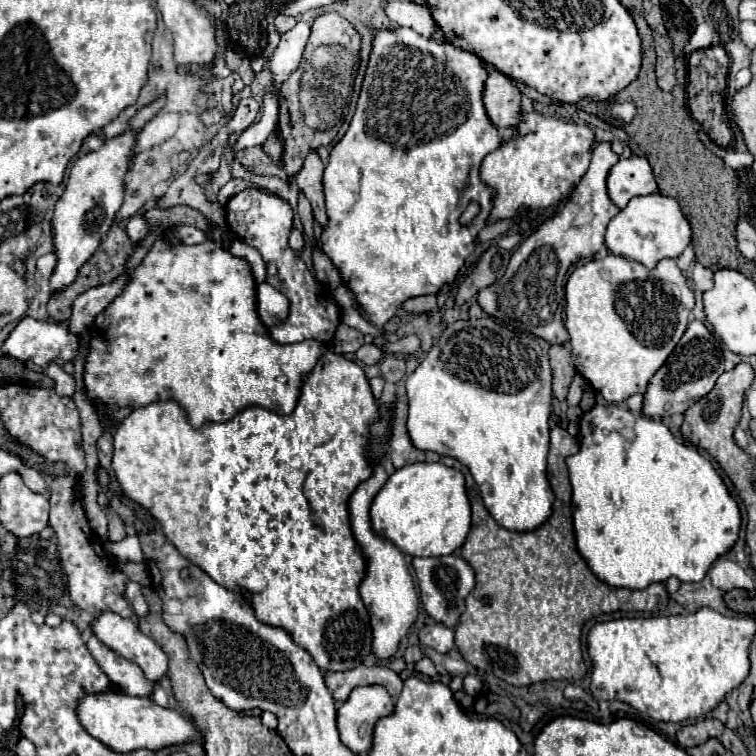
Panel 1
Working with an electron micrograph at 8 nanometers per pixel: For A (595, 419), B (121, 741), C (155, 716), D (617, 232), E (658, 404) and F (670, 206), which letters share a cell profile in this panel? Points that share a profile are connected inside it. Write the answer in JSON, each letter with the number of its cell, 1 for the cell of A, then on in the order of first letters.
{"A":1,"B":2,"C":2,"D":3,"E":4,"F":3}

